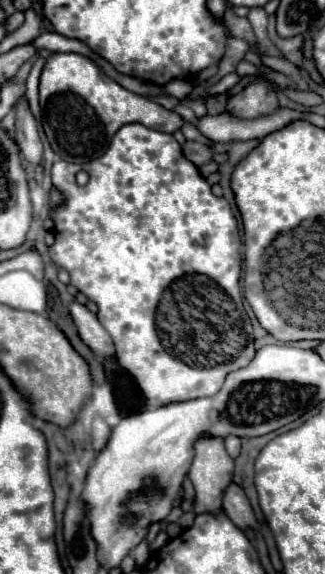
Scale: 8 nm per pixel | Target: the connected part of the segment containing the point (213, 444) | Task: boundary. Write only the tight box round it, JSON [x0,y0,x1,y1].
[190,437,234,515]

